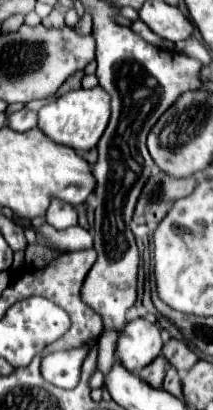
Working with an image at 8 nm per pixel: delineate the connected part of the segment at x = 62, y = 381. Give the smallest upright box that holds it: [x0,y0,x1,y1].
[41,346,87,388]

